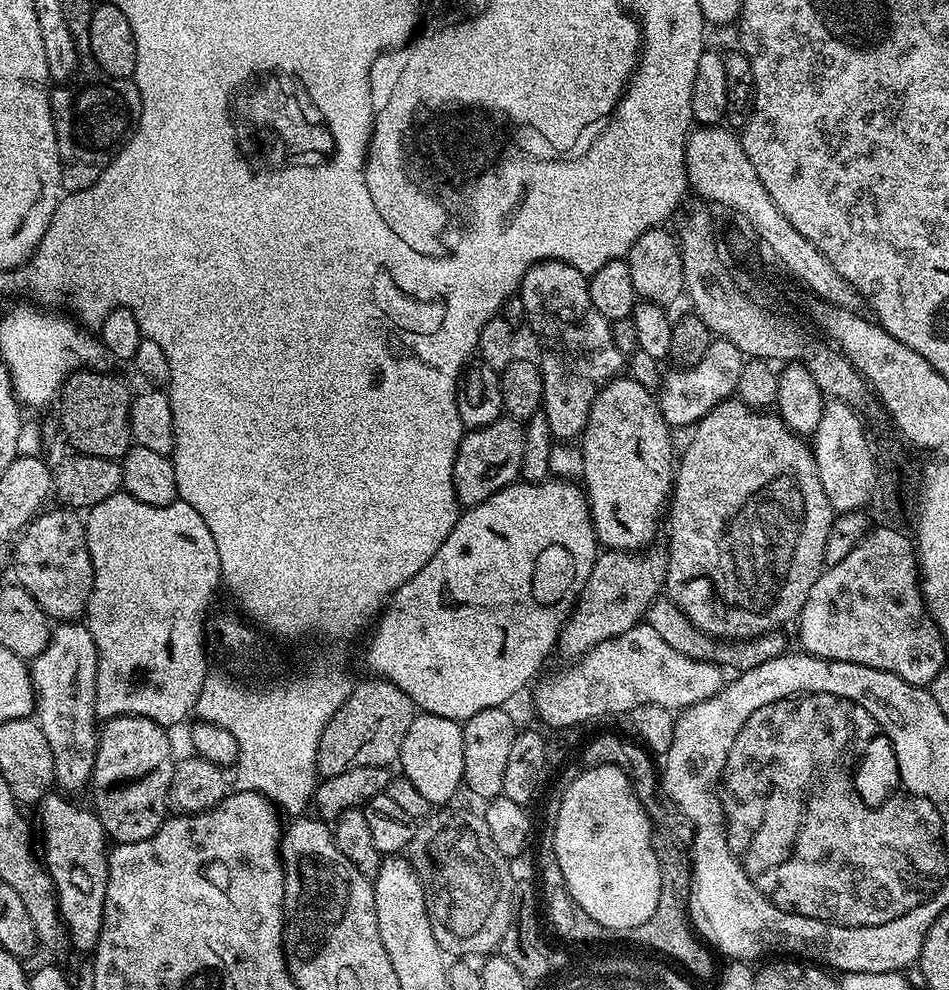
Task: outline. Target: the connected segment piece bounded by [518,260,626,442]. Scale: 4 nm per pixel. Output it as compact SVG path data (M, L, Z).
M543 260L541 264L532 264L530 270L524 275L518 289L518 301L520 300L525 314L528 315L528 324L532 327L533 334L544 343L544 357L539 357L538 360L540 373L544 379L544 403L542 411L544 417L550 422L550 430L553 437L560 442L575 441L583 433L585 426L588 424L588 415L590 414L596 395L625 371L624 364L626 364L626 358L622 354L622 350L618 350L618 346L614 346L614 334L612 333L611 323L606 318L602 318L602 314L598 314L598 310L594 310L594 302L590 302L588 282L589 277L585 273L578 271L574 266L570 266L566 262L562 262L561 260Z

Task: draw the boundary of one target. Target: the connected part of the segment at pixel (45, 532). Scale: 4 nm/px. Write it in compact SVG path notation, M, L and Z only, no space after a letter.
M56 506L53 512L41 511L40 515L20 533L15 541L16 553L12 556L12 564L16 567L15 583L25 588L42 606L42 610L49 618L56 622L76 622L88 611L88 599L94 586L94 566L88 549L88 539L84 533L86 524L80 520L75 511L64 506Z

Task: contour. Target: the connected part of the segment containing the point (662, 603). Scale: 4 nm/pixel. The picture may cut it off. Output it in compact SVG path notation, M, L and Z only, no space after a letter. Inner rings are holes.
M657 598L649 606L646 622L669 646L674 646L674 650L678 650L678 654L686 654L686 658L695 660L708 660L709 663L719 664L728 670L753 668L762 662L772 660L775 656L783 656L786 652L783 636L785 633L780 630L768 632L765 636L757 636L755 640L743 642L717 640L715 636L707 636L705 632L698 630L698 626L694 626L694 622L690 622L690 618L686 618L686 614L682 614L682 610L678 610L678 606L673 600L667 598Z

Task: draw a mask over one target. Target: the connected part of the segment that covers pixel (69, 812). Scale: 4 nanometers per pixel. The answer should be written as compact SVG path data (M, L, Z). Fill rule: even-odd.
M56 795L45 796L38 805L40 828L44 831L42 859L56 887L60 917L64 919L64 927L68 929L71 947L91 954L96 951L104 917L110 848L109 845L104 845L104 827L91 807L83 808L67 795Z

